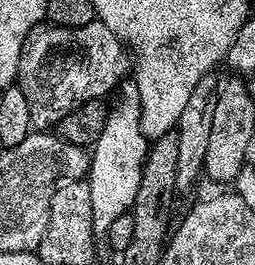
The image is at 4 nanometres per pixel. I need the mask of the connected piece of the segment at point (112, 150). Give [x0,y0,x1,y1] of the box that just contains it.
[87,79,150,238]

